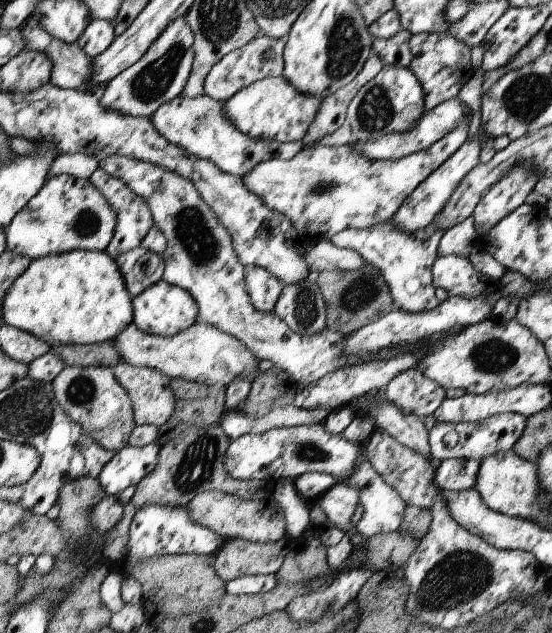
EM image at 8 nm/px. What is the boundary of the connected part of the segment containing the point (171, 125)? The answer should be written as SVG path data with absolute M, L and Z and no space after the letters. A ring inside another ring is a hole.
M207 94L201 97L185 97L178 95L171 101L164 103L151 115L151 123L157 133L171 144L183 147L189 155L207 159L215 163L221 171L237 176L247 175L255 165L275 157L289 160L303 148L301 141L295 143L279 143L279 141L261 141L251 139L249 135L241 133L225 115L223 115L224 101L217 101Z

